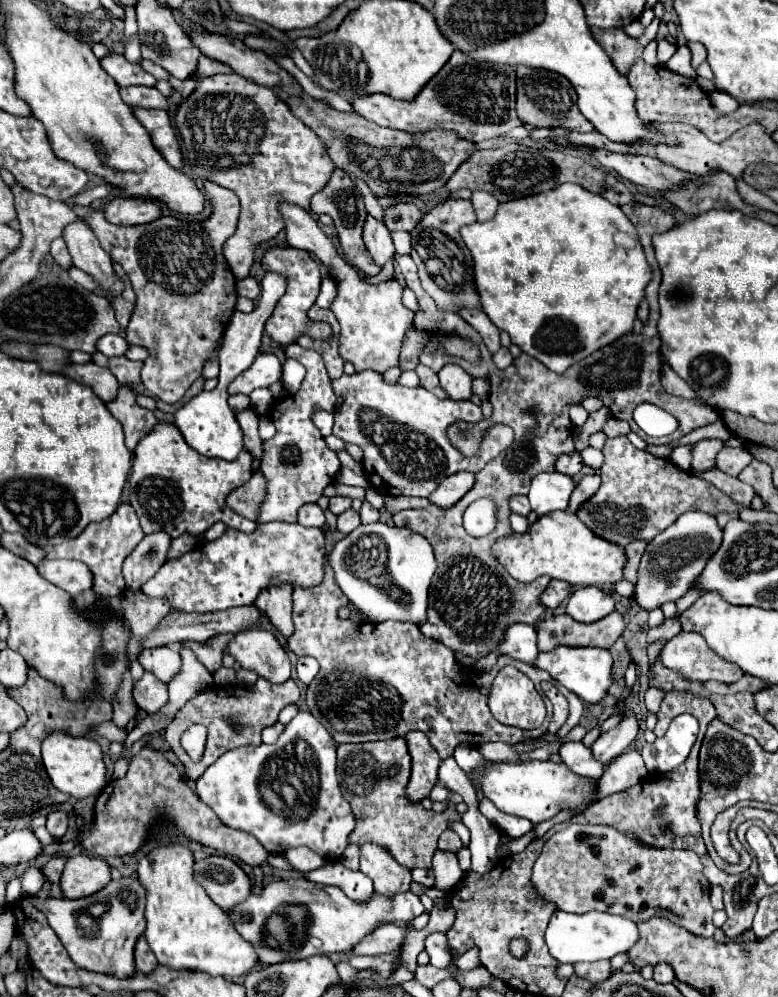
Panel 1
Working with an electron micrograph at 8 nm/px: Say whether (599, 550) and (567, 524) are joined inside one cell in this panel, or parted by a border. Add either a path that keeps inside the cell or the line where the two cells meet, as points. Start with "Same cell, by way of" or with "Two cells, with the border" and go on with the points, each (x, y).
Same cell, by way of (577, 541)

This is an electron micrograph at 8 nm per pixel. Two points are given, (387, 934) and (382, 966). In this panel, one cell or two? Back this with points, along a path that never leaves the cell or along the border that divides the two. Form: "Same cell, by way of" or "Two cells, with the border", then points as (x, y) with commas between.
Two cells, with the border (350, 953), (357, 956), (380, 956), (383, 954), (391, 953), (392, 951), (396, 951), (396, 949), (400, 948)

